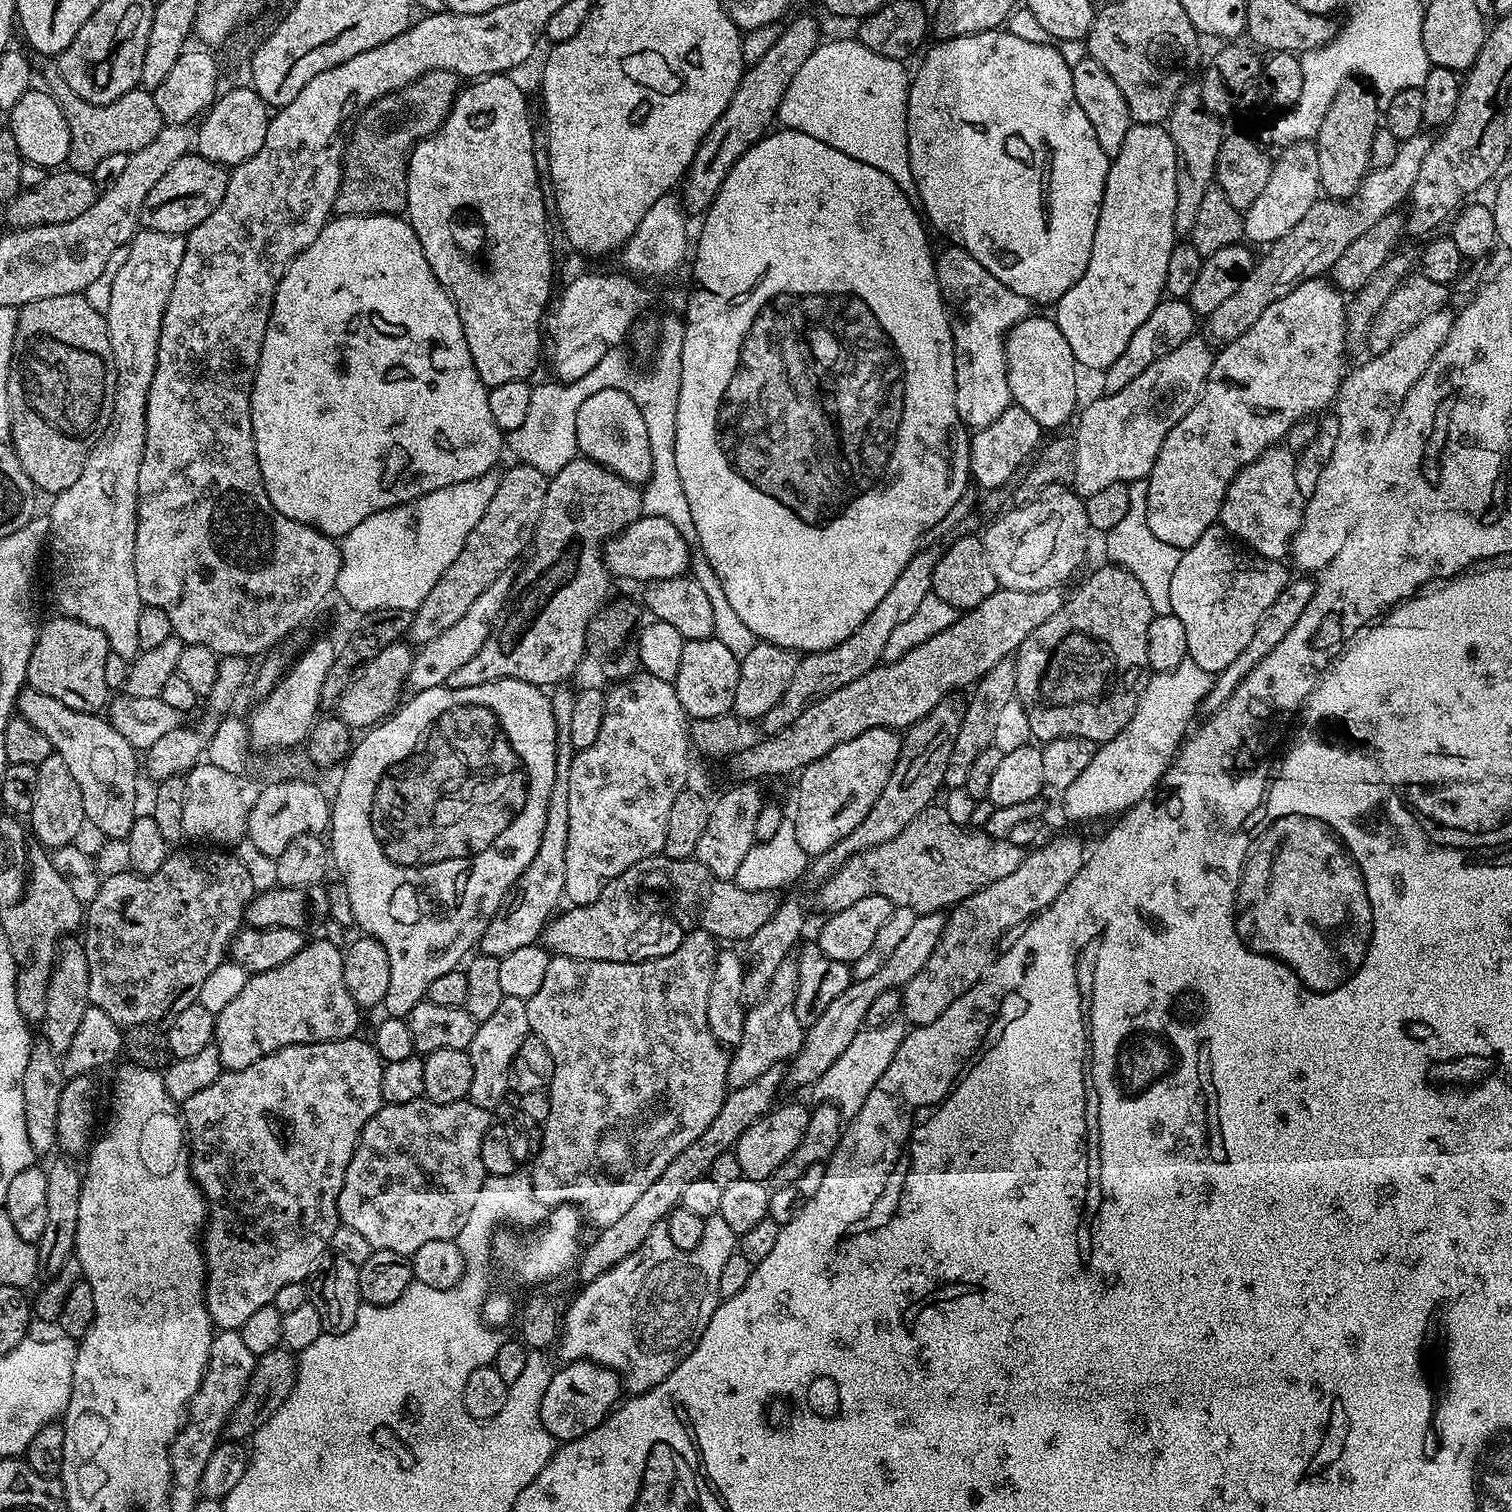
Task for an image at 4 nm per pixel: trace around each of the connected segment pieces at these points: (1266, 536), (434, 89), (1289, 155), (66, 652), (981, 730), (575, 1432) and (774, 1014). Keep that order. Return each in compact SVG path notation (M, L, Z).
M1286 446L1268 448L1257 460L1241 468L1240 473L1230 482L1220 507L1219 523L1224 531L1264 560L1283 561L1289 555L1292 539L1300 529L1300 523L1304 517L1306 497L1300 493L1294 479L1296 457L1297 453L1291 452Z
M428 72L361 111L344 146L344 169L334 209L336 216L391 216L407 209L408 153L418 141L439 130L457 92L456 73Z
M1313 141L1288 144L1280 152L1273 161L1266 188L1243 215L1244 237L1253 245L1267 246L1288 234L1306 216L1306 211L1316 203L1322 190L1318 152Z
M57 615L55 619L37 631L27 683L42 694L50 694L50 698L58 698L70 710L99 713L110 700L105 679L106 656L110 651L106 634L69 616Z
M1011 659L998 662L981 680L976 681L971 692L972 697L969 698L968 705L963 705L962 708L958 738L954 738L954 750L950 750L950 762L946 766L944 775L944 784L947 787L957 788L957 790L963 789L966 774L970 774L970 765L978 759L978 754L982 754L982 750L992 747L998 714L1006 706L1006 702L1010 702L1015 697L1015 663Z
M574 1360L560 1367L553 1371L550 1386L546 1386L546 1394L542 1394L540 1424L546 1426L553 1441L581 1440L590 1430L603 1424L617 1407L622 1381L609 1368L590 1360Z
M791 959L784 960L782 966L778 966L778 974L770 978L770 986L764 991L759 1002L745 1011L742 1038L734 1045L734 1051L728 1061L729 1089L748 1086L766 1070L791 1061L804 1047L806 1028L798 1022L792 1005L796 1001L797 978L795 963Z

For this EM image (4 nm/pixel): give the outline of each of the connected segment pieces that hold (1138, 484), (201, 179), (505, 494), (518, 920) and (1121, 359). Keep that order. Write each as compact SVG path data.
M1147 479L1133 480L1128 485L1130 490L1130 508L1103 537L1104 552L1109 556L1111 563L1119 568L1125 568L1138 582L1142 582L1142 590L1146 590L1146 598L1150 598L1153 613L1171 613L1170 606L1170 578L1174 578L1174 570L1180 561L1181 549L1161 542L1146 522L1146 498L1148 497Z
M189 154L178 158L158 183L154 190L146 194L146 202L142 202L140 211L139 227L150 232L161 232L162 234L174 234L184 236L195 230L199 224L222 202L226 194L229 173L223 164L211 164L206 158L195 154Z
M519 462L513 465L513 468L502 472L498 490L494 490L494 498L490 498L490 506L486 506L486 514L482 514L478 526L470 530L470 538L466 538L466 546L462 546L462 554L458 554L458 558L450 562L450 567L446 569L446 574L442 574L442 578L438 578L434 590L430 590L430 594L426 594L426 598L422 598L420 605L412 612L412 624L408 628L408 636L413 645L419 646L430 642L430 638L438 638L442 630L454 626L454 622L458 622L458 618L462 618L462 614L466 614L466 610L474 606L478 594L482 593L482 590L490 582L494 582L494 578L498 578L509 566L515 565L515 560L523 554L524 548L526 552L531 545L542 514L549 477L544 476L542 470L534 470L534 466L526 466Z
M555 692L550 696L556 727L554 790L550 790L550 802L546 806L546 826L542 826L542 838L538 842L538 854L534 854L534 862L522 870L507 901L500 905L490 926L486 926L482 934L478 948L486 956L514 954L514 950L522 950L522 946L537 943L549 920L561 907L560 900L565 899L566 838L570 838L570 766L578 749L574 742L570 742L570 717L574 714L573 693Z
M1161 299L1160 303L1154 306L1154 310L1150 310L1150 318L1146 318L1146 322L1142 322L1142 326L1138 326L1138 330L1134 330L1134 335L1130 338L1126 350L1122 350L1122 354L1118 354L1118 358L1109 368L1103 369L1103 391L1105 393L1117 392L1122 390L1122 386L1130 386L1130 382L1134 382L1134 378L1138 378L1138 374L1142 374L1142 370L1146 370L1146 366L1150 366L1155 360L1166 354L1178 350L1178 346L1182 346L1182 342L1189 340L1197 331L1196 323L1198 323L1197 314L1190 307L1187 299Z

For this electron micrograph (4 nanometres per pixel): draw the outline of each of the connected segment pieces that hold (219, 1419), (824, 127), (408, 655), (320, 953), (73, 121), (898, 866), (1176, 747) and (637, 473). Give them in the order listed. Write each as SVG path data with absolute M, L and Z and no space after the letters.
M220 1330L213 1335L208 1351L208 1369L204 1380L194 1394L190 1405L190 1415L180 1426L168 1449L172 1463L172 1478L177 1489L192 1492L201 1487L206 1462L214 1454L216 1445L225 1431L229 1416L248 1390L248 1383L254 1374L255 1354L242 1343L239 1331Z
M855 38L817 44L814 54L794 74L794 82L790 82L780 103L778 120L783 127L810 134L810 138L818 138L818 142L826 142L826 146L834 146L834 150L842 150L842 154L850 154L850 158L882 170L894 178L898 190L908 200L915 201L916 183L908 165L908 116L900 116L900 108L868 108L868 60L872 60L872 52Z
M397 642L386 646L386 650L382 650L374 658L370 658L370 662L363 664L353 675L346 690L342 690L334 709L335 715L339 716L340 720L346 722L346 726L350 726L353 730L375 728L393 711L394 705L401 699L400 691L405 691L408 675L412 669L413 655L414 648L411 643Z
M319 938L320 940L309 939L302 950L298 950L294 954L294 958L290 958L290 962L282 962L282 966L278 966L274 970L266 970L249 975L246 986L242 986L242 990L237 996L226 1005L226 1010L216 1013L216 1034L214 1043L218 1050L221 1069L233 1072L234 1070L246 1070L246 1066L250 1066L254 1062L258 1062L258 1058L266 1058L270 1054L274 1054L278 1050L282 1050L286 1046L294 1046L295 1044L321 1044L322 1042L330 1042L331 1040L347 1040L357 1035L356 1027L360 1024L360 1016L362 1009L350 998L350 992L346 990L346 984L342 978L342 966L344 965L344 953L341 948L334 946L327 938Z
M55 63L45 64L48 64L44 68L44 80L48 83L45 84L47 91L51 92L59 102L70 130L67 167L71 171L88 174L94 166L98 166L98 162L102 162L102 158L107 158L110 154L123 152L131 154L142 150L142 146L154 142L154 138L158 138L160 129L165 127L162 114L156 105L155 95L149 89L137 86L134 90L122 94L122 98L109 104L91 104L78 98L78 94L74 94L74 90L66 86Z
M933 806L915 816L910 826L906 826L894 838L868 848L865 852L854 854L835 874L819 885L820 893L816 900L828 914L846 910L846 906L854 906L854 902L871 896L890 898L895 907L909 908L918 914L944 912L970 898L970 894L990 886L990 882L998 882L998 878L1006 878L1006 874L1012 874L1022 864L1025 855L1025 849L1019 848L1014 842L1006 838L999 840L983 830L971 832L970 829L955 824L950 813L943 812L939 806Z
M1189 659L1182 661L1173 672L1158 672L1149 675L1147 679L1143 681L1140 697L1138 698L1136 709L1130 718L1130 722L1126 722L1126 726L1122 726L1122 730L1118 730L1118 734L1114 734L1114 738L1110 738L1104 744L1099 745L1094 754L1094 758L1090 758L1090 766L1086 766L1086 770L1082 770L1082 774L1078 774L1078 778L1074 778L1074 782L1070 782L1070 786L1066 786L1062 789L1065 814L1072 820L1098 820L1102 816L1112 816L1111 818L1116 818L1127 812L1128 809L1134 807L1138 801L1149 797L1157 785L1159 785L1160 781L1164 779L1164 772L1168 769L1169 764L1176 759L1176 754L1180 751L1181 744L1184 743L1186 737L1189 735L1190 727L1188 728L1188 723L1190 723L1195 716L1198 716L1198 713L1200 712L1200 703L1204 701L1206 694L1210 694L1213 679L1213 673L1202 670L1195 662L1193 662L1193 660Z
M607 388L598 390L578 406L576 415L576 447L581 457L598 462L609 468L623 480L640 486L647 480L652 463L650 462L650 438L646 434L646 422L642 410L627 392Z

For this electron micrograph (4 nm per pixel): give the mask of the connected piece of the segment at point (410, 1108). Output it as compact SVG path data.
M426 1099L414 1102L398 1102L397 1104L381 1104L380 1109L366 1122L362 1134L356 1143L354 1158L350 1158L350 1166L346 1166L346 1178L342 1182L342 1190L338 1194L336 1209L340 1215L340 1223L358 1230L358 1234L366 1237L366 1242L375 1250L394 1250L398 1254L411 1257L418 1250L418 1246L426 1246L426 1242L439 1240L456 1240L460 1235L462 1226L466 1226L466 1218L470 1218L470 1210L474 1210L474 1201L478 1199L478 1190L482 1190L485 1170L482 1166L482 1138L486 1130L494 1123L489 1109L478 1106L473 1100L459 1100L449 1104L435 1104Z

